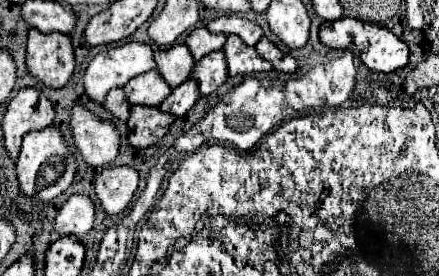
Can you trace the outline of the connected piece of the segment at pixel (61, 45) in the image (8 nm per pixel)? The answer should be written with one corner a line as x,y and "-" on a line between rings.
32,28
28,34
28,70
48,88
62,88
74,72
74,46
70,36
44,34

